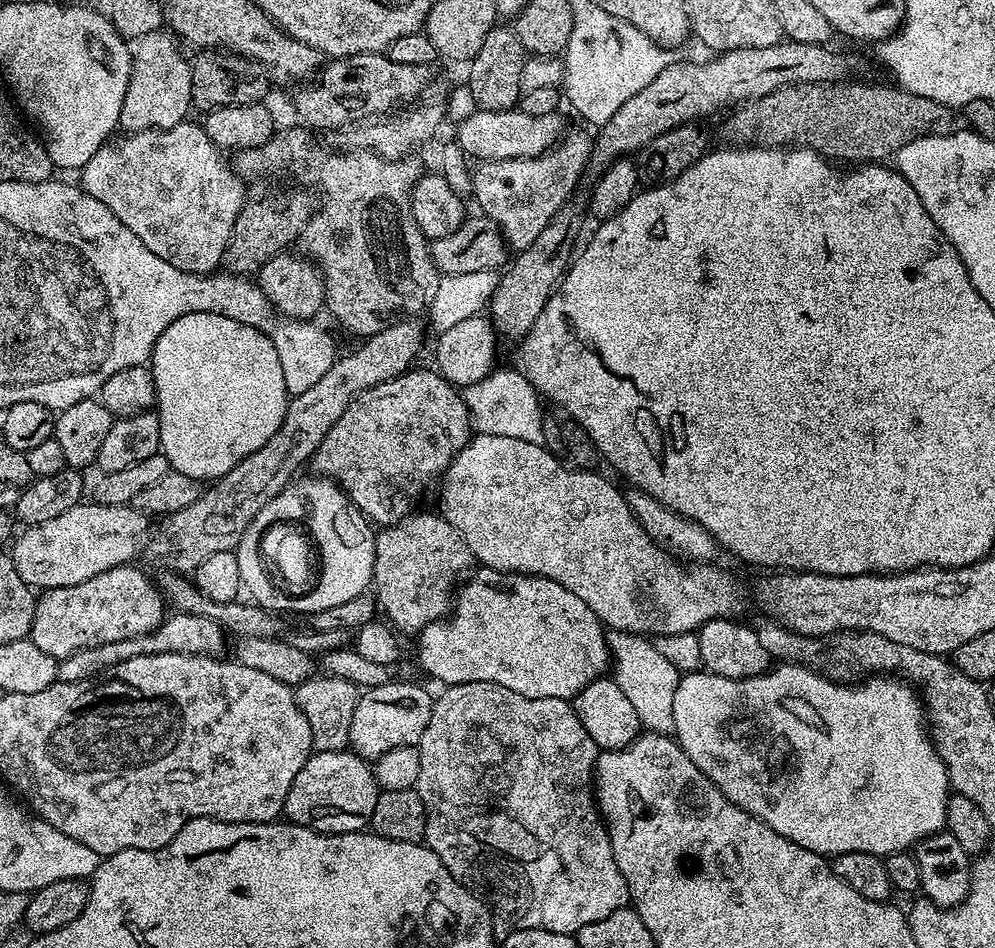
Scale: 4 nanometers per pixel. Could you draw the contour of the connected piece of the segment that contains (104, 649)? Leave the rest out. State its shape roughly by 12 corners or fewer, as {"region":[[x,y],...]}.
{"region":[[173,611],[152,632],[70,654],[61,684],[107,673],[146,654],[219,657],[218,622]]}

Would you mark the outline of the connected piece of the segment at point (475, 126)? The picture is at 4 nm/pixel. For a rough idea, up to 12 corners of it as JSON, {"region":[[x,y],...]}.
{"region":[[477,110],[454,140],[476,162],[530,158],[561,135],[556,112]]}

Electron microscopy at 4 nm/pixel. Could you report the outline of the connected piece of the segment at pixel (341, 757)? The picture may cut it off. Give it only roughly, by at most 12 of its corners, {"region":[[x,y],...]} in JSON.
{"region":[[351,750],[313,751],[283,815],[315,832],[363,832],[381,787]]}

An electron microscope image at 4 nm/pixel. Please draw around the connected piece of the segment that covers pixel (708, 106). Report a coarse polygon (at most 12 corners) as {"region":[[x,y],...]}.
{"region":[[788,40],[669,63],[599,125],[600,176],[666,130],[859,66]]}

